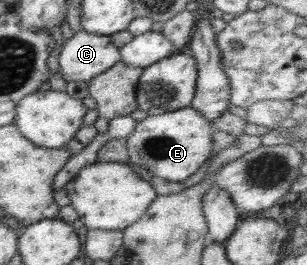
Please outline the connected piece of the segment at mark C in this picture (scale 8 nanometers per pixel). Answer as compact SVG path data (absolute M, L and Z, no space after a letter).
M79 30L63 41L58 69L66 82L88 82L119 61L119 48L111 43L110 36Z

